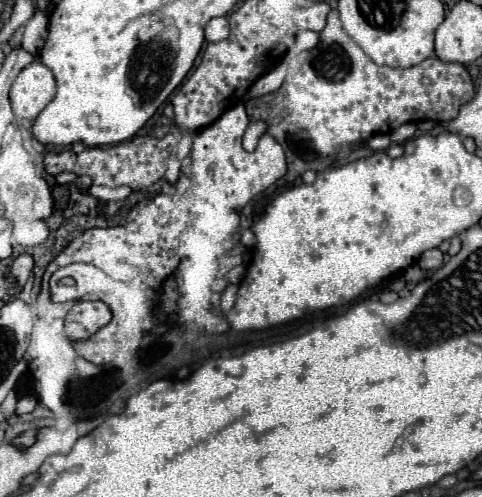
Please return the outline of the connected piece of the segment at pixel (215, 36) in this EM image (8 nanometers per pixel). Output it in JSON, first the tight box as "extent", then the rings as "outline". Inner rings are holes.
{"extent":[206,16,228,42],"outline":[[[220,16],[220,18],[212,18],[206,24],[206,42],[220,42],[228,38],[228,18]]]}

